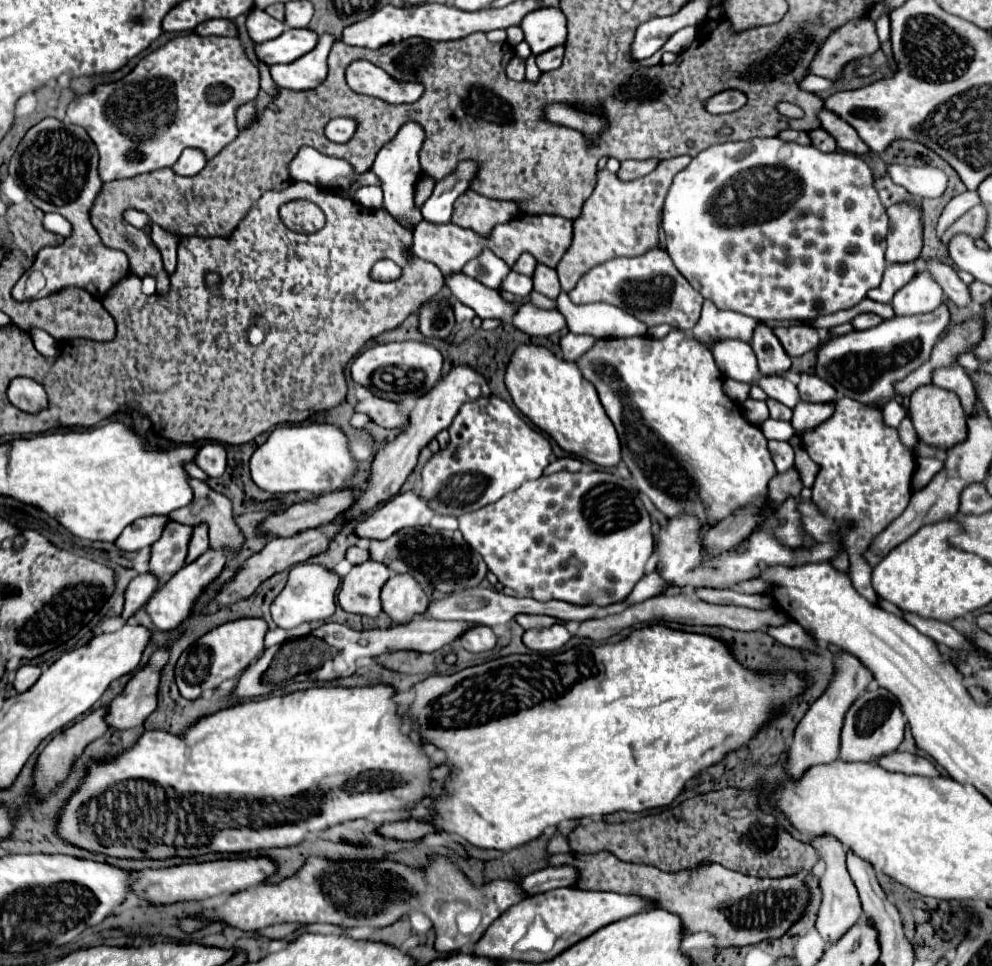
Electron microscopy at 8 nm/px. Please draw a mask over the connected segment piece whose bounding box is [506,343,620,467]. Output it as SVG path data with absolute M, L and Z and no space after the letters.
M520 345L506 367L506 387L514 405L564 451L602 467L616 467L620 463L620 441L616 429L598 401L594 385L582 377L582 371L574 361L556 357L542 345Z

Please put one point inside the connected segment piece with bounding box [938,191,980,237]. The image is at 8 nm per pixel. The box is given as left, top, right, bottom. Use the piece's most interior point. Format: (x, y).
(961, 204)

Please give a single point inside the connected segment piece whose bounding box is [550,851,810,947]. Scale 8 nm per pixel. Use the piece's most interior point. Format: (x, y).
(738, 909)

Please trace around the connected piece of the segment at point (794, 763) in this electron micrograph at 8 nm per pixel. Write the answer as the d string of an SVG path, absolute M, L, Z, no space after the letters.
M830 647L830 651L834 653L834 661L836 661L836 677L832 679L832 683L828 685L828 689L824 691L824 695L820 699L816 699L808 713L804 715L804 719L798 723L796 731L794 731L794 741L788 749L786 755L786 773L790 779L800 779L810 767L820 765L820 763L832 763L838 759L838 749L840 749L840 729L842 729L842 721L844 715L848 711L848 707L854 703L854 699L858 695L864 693L864 689L870 685L872 675L868 669L864 669L864 665L852 657L842 653L838 647Z

